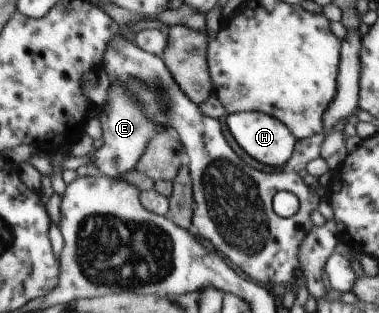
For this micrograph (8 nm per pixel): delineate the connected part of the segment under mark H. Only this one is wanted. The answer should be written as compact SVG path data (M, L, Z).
M236 112L228 114L226 117L228 131L230 131L234 141L252 159L256 159L264 165L270 167L282 167L288 157L292 155L296 139L290 130L279 119L272 117L271 114L262 112Z

